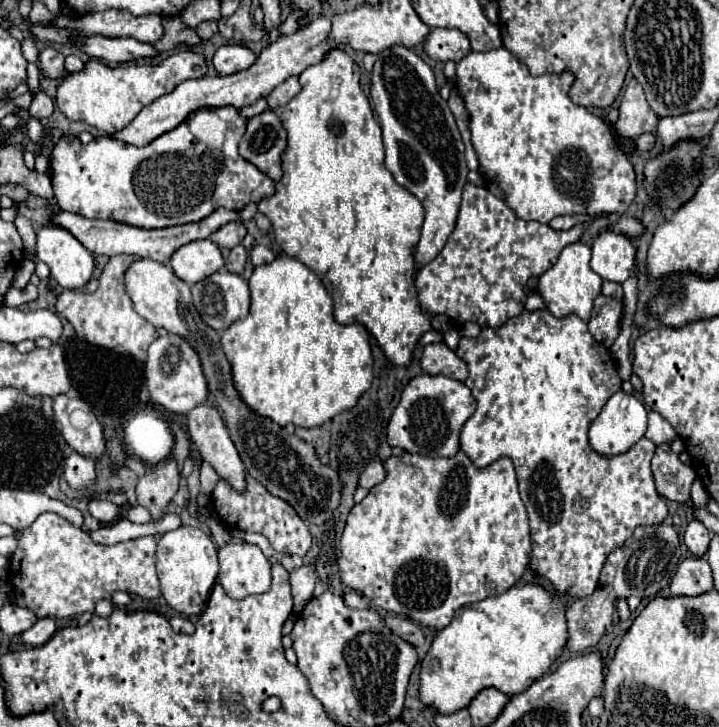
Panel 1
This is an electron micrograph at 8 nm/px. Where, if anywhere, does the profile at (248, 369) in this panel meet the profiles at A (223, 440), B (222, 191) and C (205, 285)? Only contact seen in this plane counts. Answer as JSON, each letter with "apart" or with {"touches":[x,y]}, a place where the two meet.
{"A":"apart","B":"apart","C":{"touches":[248,310]}}

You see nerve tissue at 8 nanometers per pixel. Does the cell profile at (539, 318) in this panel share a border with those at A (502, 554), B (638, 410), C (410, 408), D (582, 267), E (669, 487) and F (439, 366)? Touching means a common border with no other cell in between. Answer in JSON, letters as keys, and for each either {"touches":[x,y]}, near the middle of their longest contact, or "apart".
{"A":{"touches":[517,488]},"B":{"touches":[594,419]},"C":{"touches":[471,415]},"D":{"touches":[566,315]},"E":{"touches":[653,476]},"F":{"touches":[464,361]}}

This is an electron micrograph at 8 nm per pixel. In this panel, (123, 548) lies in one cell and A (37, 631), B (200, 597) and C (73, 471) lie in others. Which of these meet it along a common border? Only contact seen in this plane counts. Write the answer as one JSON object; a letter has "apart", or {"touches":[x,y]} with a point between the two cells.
{"A":{"touches":[48,617]},"B":{"touches":[155,567]},"C":"apart"}

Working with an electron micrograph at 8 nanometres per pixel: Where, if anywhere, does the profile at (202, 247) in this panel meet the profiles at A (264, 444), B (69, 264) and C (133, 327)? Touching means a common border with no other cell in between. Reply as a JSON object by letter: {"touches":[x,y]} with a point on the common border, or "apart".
{"A":{"touches":[177,275]},"B":"apart","C":"apart"}

